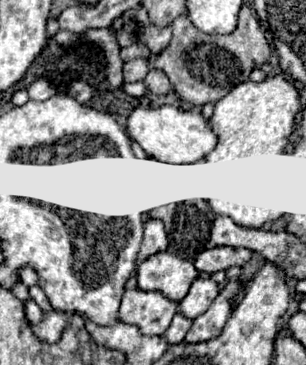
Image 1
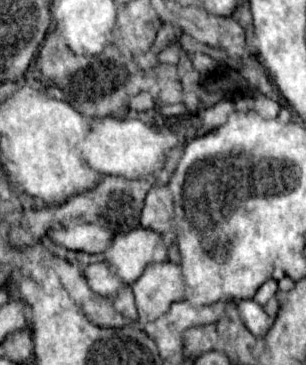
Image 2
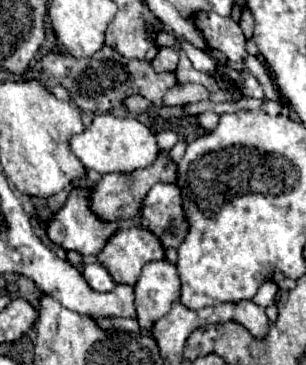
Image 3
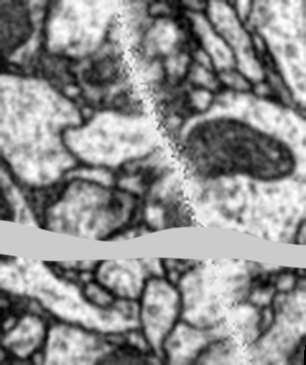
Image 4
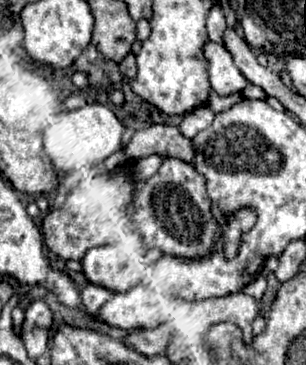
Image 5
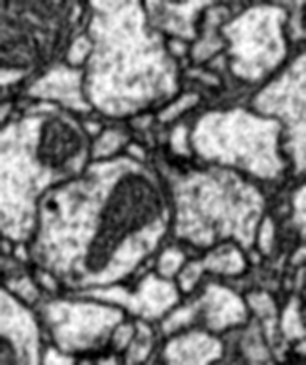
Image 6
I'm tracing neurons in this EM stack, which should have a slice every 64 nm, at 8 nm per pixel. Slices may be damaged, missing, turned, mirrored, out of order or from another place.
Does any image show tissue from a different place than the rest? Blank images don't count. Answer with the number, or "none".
none

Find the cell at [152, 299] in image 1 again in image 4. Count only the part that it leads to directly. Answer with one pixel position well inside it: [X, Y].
[161, 306]

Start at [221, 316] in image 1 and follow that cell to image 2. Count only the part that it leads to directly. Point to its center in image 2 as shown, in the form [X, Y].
[101, 313]

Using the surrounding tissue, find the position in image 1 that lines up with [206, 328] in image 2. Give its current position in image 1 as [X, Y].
[101, 349]

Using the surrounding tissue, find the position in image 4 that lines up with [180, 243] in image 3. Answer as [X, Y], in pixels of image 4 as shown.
[187, 264]

